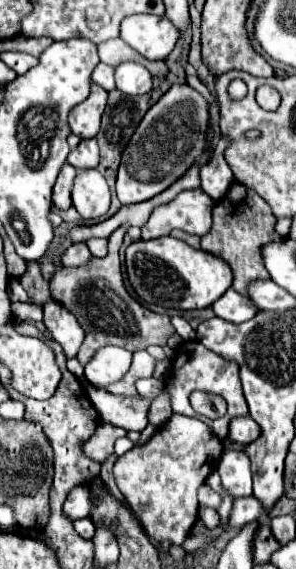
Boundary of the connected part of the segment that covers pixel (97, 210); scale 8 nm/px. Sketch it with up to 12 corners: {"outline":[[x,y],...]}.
{"outline":[[77,170],[71,198],[83,220],[109,210],[99,170]]}

